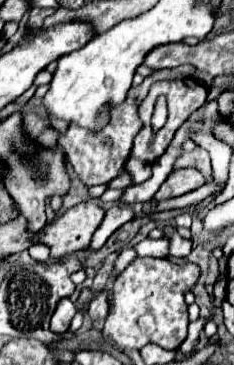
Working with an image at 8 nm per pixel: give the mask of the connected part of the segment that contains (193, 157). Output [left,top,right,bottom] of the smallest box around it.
[174,148,211,182]

